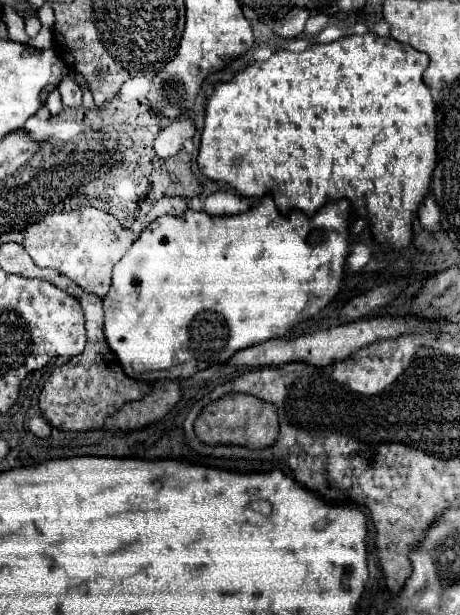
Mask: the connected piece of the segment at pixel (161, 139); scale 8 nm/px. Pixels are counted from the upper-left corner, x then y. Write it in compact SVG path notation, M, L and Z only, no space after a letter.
M180 118L174 120L170 126L162 128L154 140L154 150L158 154L158 158L170 158L174 154L178 154L182 150L182 144L190 138L194 138L196 134L196 126L192 120L188 118Z

